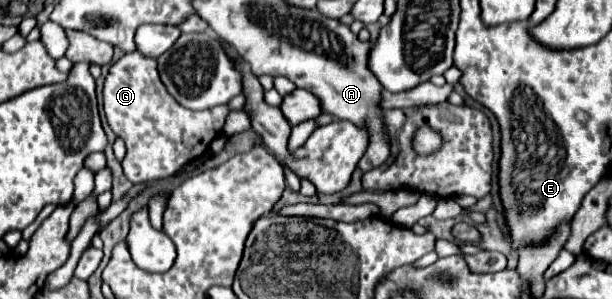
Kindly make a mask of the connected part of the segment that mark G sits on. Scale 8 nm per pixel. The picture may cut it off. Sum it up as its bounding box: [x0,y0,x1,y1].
[103,52,229,184]

